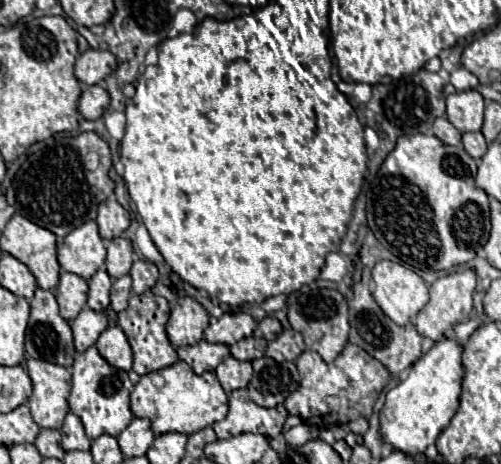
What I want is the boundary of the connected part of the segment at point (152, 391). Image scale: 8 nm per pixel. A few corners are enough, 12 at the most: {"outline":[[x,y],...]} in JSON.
{"outline":[[179,360],[141,376],[131,410],[155,436],[227,416],[213,372]]}

